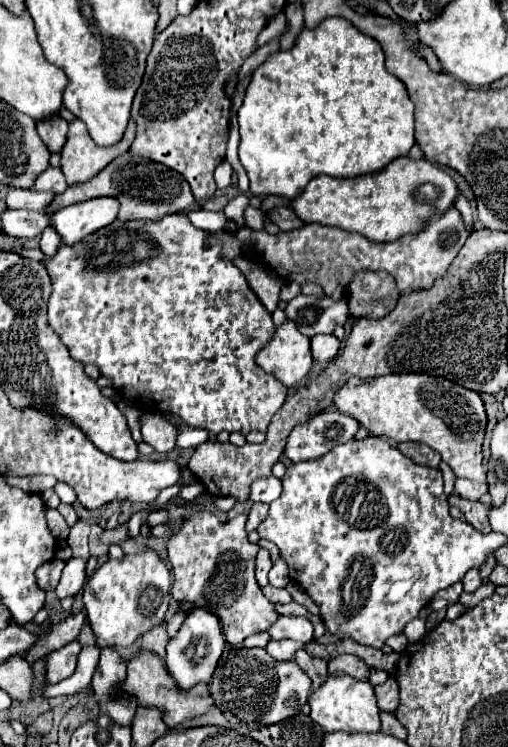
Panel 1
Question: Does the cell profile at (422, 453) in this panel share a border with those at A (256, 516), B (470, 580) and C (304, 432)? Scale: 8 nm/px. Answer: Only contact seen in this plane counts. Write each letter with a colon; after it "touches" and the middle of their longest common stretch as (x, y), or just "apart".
A: apart
B: apart
C: apart

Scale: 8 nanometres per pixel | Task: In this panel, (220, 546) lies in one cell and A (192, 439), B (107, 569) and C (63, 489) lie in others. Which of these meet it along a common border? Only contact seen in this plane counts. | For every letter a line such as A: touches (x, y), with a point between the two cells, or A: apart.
A: apart
B: touches (171, 579)
C: apart

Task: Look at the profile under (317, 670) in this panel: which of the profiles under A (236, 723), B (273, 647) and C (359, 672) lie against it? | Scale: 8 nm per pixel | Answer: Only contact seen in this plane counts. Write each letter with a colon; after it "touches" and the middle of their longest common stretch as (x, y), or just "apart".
A: touches (305, 672)
B: touches (295, 651)
C: touches (327, 668)

